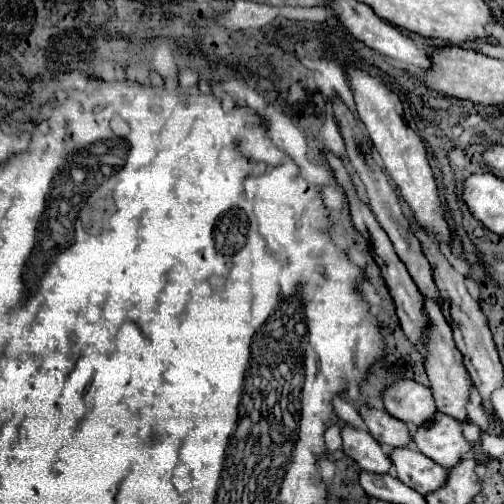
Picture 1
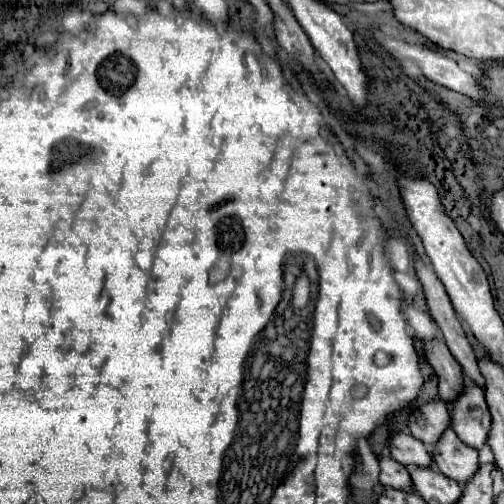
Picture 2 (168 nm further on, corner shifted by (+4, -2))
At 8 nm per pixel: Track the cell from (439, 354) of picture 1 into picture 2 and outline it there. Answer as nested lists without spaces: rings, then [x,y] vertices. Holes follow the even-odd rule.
[[[466,384],[464,394],[452,406],[452,430],[470,448],[484,448],[488,442],[488,430],[492,416],[484,402],[484,392],[476,384]]]

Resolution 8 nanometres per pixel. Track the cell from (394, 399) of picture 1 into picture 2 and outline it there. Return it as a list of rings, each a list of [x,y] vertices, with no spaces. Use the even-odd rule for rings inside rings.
[[[438,400],[438,402],[428,402],[420,406],[412,418],[410,418],[410,432],[414,438],[424,442],[426,446],[436,446],[440,436],[444,434],[446,428],[450,428],[452,416],[448,412],[448,406]]]

